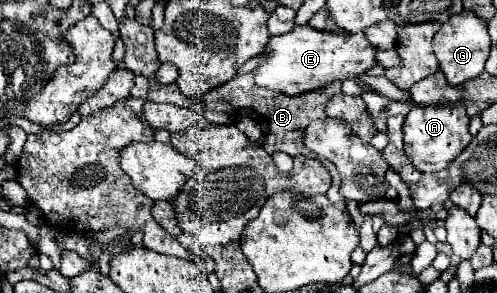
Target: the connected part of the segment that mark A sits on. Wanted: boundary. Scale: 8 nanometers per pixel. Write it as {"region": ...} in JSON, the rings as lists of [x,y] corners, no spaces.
{"region":[[[464,104],[458,106],[412,106],[404,122],[404,150],[420,172],[440,172],[472,140],[468,132],[468,114]]]}

